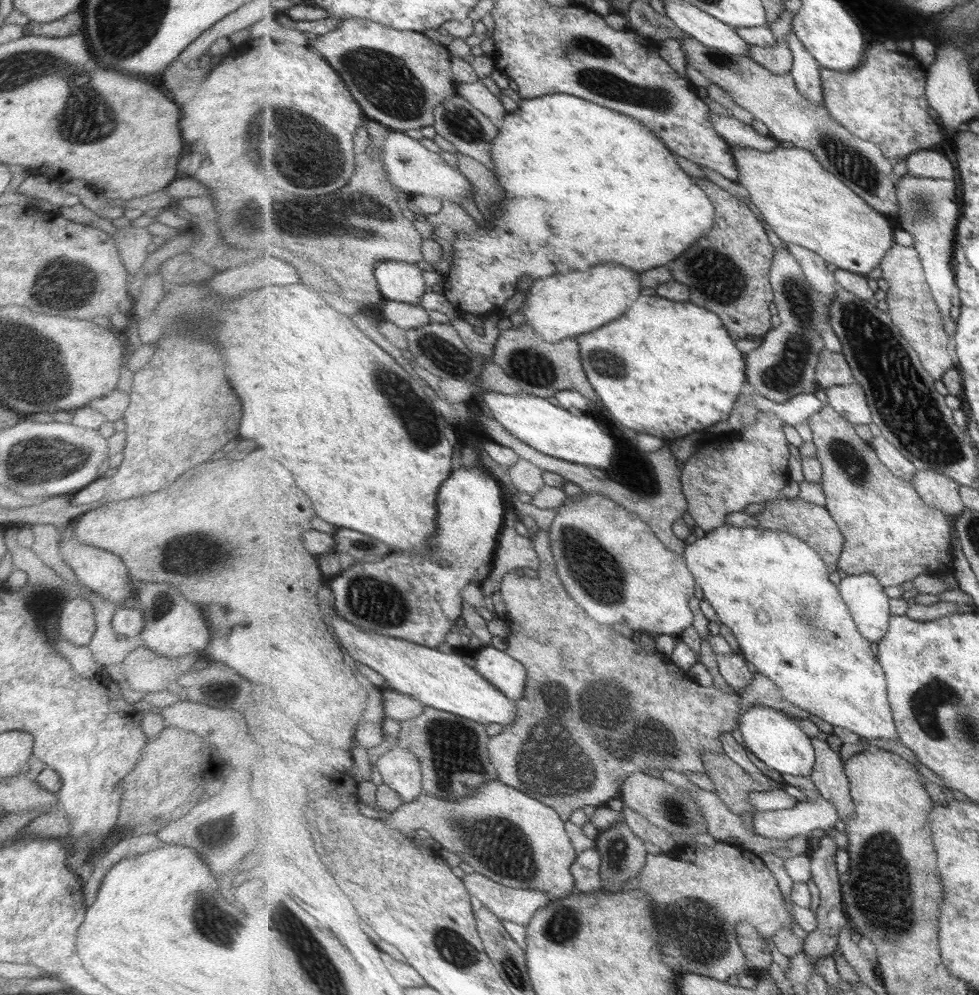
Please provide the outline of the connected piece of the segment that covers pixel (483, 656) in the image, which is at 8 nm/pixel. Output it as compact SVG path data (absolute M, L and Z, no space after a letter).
M493 646L476 651L475 668L493 683L505 696L518 703L526 695L527 668L503 650Z

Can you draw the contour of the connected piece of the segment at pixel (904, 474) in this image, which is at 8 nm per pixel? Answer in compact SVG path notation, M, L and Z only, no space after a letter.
M882 435L871 440L875 452L879 455L881 462L897 477L904 482L912 484L912 480L918 473L918 468L901 454L897 447L889 443Z

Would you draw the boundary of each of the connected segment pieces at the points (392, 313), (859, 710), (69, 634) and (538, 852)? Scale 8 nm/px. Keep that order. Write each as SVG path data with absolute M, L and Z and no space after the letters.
M388 300L381 313L384 320L394 322L407 331L433 322L425 308L395 300Z
M725 524L706 534L698 534L696 540L686 547L684 558L691 572L694 573L696 584L703 589L704 598L712 606L720 621L732 631L740 646L740 652L745 656L750 666L754 668L754 671L773 680L782 690L782 694L787 701L811 715L819 717L833 727L840 726L866 739L895 740L900 738L897 724L895 724L894 710L891 709L886 673L878 656L875 656L875 652L873 652L873 644L865 636L862 636L853 613L843 598L840 585L831 582L831 578L829 578L830 569L826 561L814 548L811 548L810 544L807 544L807 541L782 530L771 530L761 526L736 527Z
M83 597L66 598L58 617L58 632L73 646L83 647L89 644L93 631L93 607Z
M499 780L487 782L475 791L474 795L467 795L463 799L444 799L431 793L421 793L415 800L404 802L385 822L402 834L419 828L426 830L442 848L454 852L475 872L503 886L542 890L549 895L551 901L577 891L570 866L578 859L578 853L575 852L570 836L565 832L562 817L550 805L543 804L543 801L535 800L535 797L527 796L527 793Z

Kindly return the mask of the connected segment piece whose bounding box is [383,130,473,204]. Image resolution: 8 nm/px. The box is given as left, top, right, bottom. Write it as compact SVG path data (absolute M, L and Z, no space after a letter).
M393 130L386 140L384 149L383 162L388 180L398 190L403 190L411 195L433 196L435 199L457 204L461 204L465 197L473 196L473 184L467 180L463 172L449 166L439 151L432 152L418 140L407 136L404 131Z

